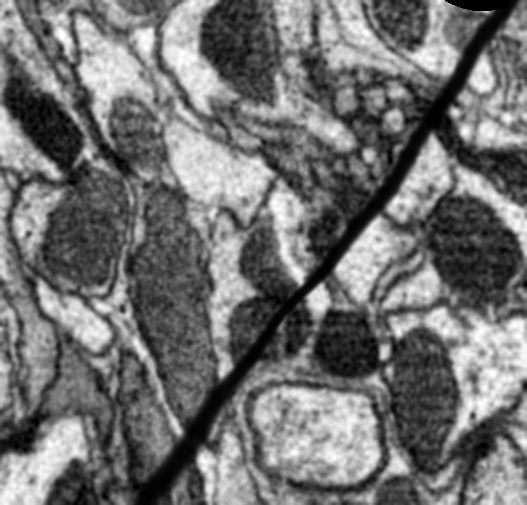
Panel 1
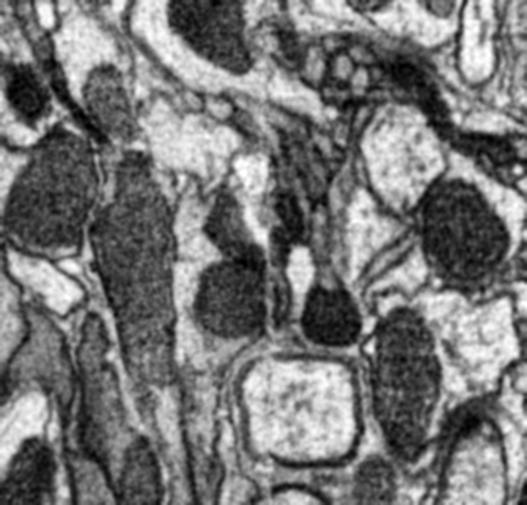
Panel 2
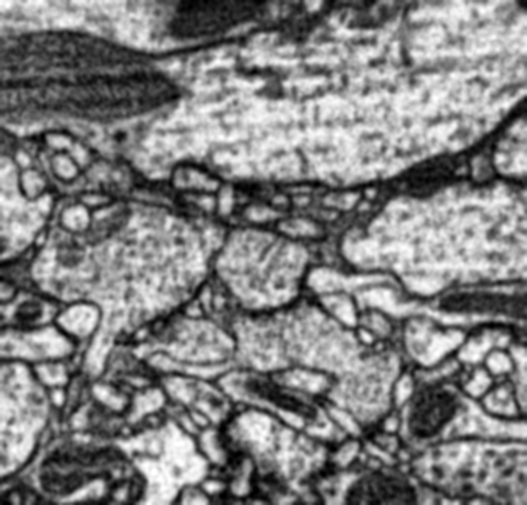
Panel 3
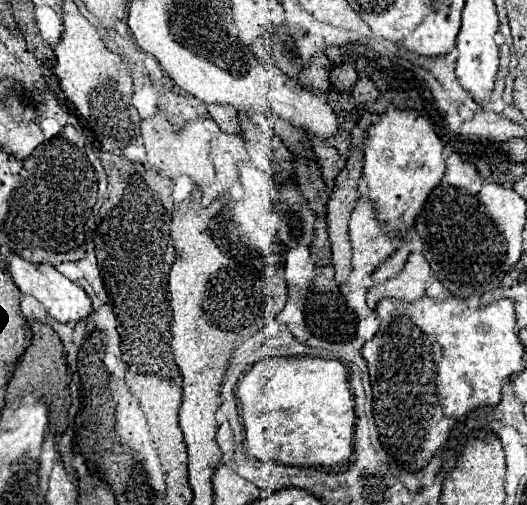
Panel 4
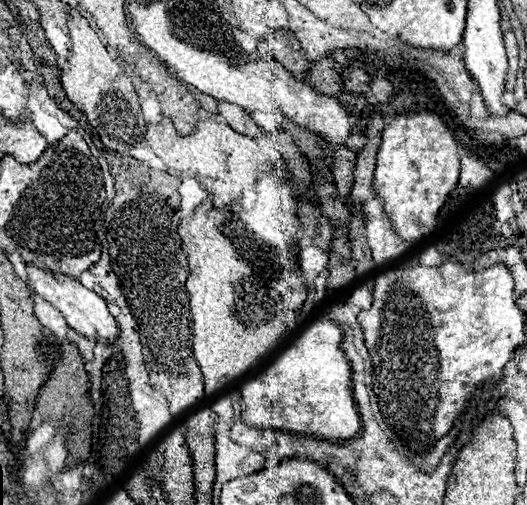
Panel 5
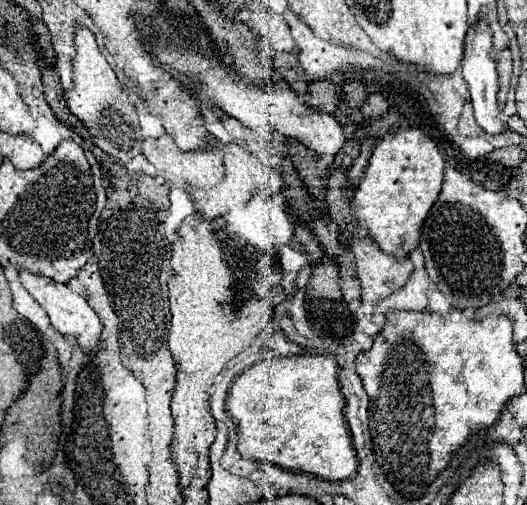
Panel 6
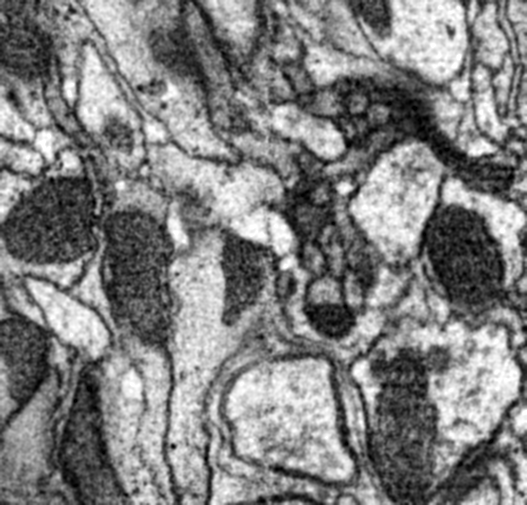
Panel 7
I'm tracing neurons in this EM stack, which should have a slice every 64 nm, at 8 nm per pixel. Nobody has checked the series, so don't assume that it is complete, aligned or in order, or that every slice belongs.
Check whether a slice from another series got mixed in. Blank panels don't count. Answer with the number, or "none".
3

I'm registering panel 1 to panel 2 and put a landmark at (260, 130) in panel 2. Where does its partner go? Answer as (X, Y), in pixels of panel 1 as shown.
(296, 174)

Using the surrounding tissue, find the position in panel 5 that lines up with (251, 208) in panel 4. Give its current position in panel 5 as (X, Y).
(263, 203)

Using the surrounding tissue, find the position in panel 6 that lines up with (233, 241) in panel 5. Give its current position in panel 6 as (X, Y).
(219, 243)

